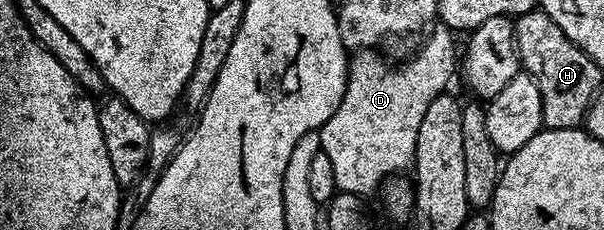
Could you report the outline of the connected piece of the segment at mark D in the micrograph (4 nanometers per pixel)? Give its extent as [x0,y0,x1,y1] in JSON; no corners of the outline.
[319,24,459,196]

